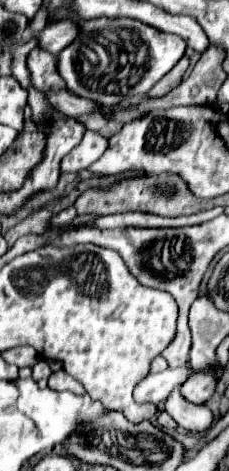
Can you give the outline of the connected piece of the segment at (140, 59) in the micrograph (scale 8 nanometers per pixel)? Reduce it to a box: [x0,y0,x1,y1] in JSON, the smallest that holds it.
[59,18,187,106]

